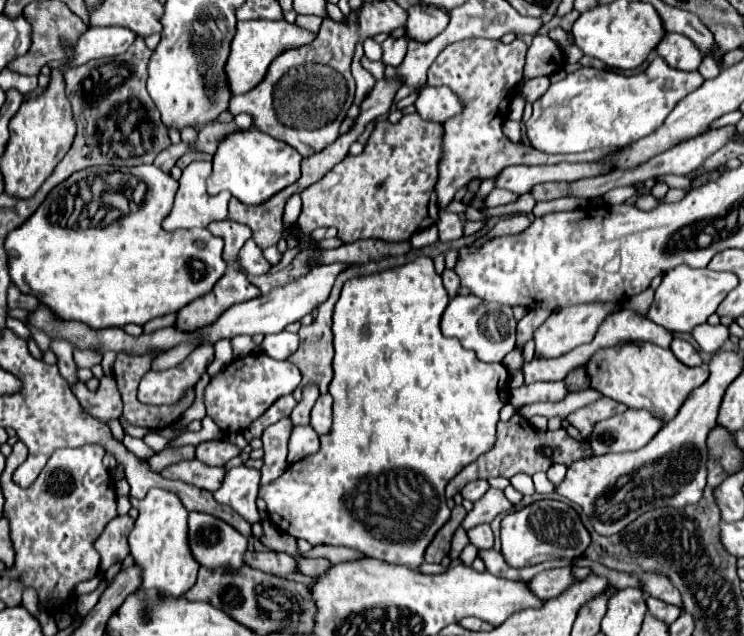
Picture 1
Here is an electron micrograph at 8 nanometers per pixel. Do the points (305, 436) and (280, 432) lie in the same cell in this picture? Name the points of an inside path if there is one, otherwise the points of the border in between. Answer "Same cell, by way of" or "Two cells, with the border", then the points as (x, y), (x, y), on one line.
Two cells, with the border (289, 464), (289, 462), (287, 461), (287, 455), (289, 452), (289, 441), (293, 429), (295, 427)

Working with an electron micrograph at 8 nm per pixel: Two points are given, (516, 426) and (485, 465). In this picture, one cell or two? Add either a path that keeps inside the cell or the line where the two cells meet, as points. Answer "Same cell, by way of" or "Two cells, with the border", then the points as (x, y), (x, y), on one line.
Same cell, by way of (513, 447), (498, 457)

